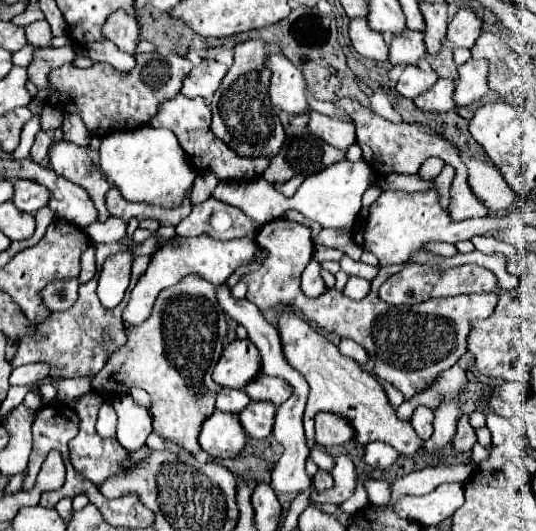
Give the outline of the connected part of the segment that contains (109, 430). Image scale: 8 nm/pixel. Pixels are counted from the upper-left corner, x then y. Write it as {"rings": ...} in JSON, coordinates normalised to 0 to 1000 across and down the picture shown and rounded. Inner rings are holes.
{"rings":[[[187,766],[187,778],[183,778],[183,797],[179,797],[179,808],[183,808],[183,819],[194,823],[194,827],[209,827],[216,823],[216,774],[205,770],[205,766]]]}

